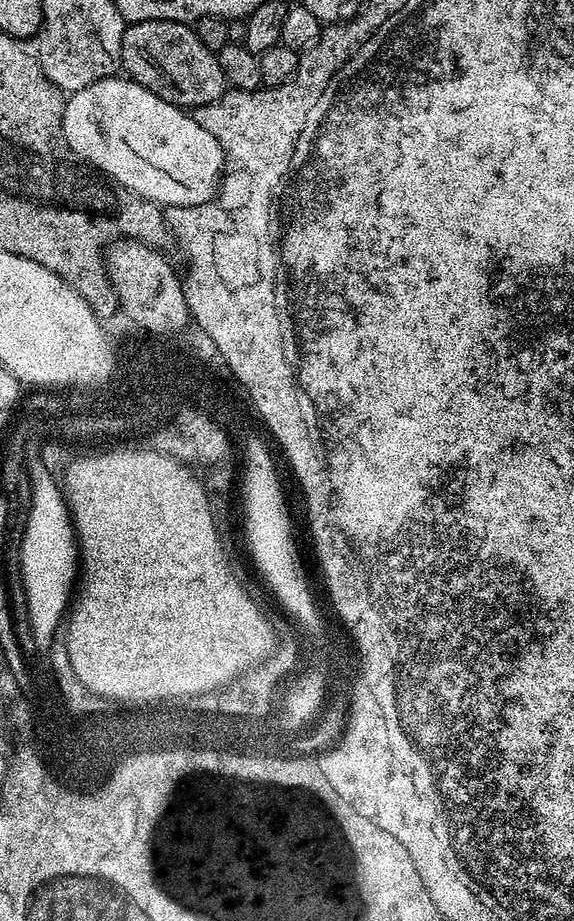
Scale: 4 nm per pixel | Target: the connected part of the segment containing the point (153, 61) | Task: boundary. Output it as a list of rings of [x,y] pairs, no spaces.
[[[179,20],[129,23],[122,34],[120,66],[127,79],[146,86],[146,90],[158,94],[158,98],[185,110],[205,108],[226,91],[217,53],[204,46],[195,31]]]

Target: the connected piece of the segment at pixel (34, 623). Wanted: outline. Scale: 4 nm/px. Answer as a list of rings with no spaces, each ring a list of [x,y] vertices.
[[[33,459],[27,465],[28,476],[32,480],[32,505],[30,506],[28,521],[24,528],[20,559],[21,585],[25,588],[26,610],[28,611],[27,631],[32,632],[32,644],[38,651],[47,653],[57,643],[56,631],[61,631],[66,620],[66,613],[70,608],[70,601],[74,596],[74,589],[78,584],[78,569],[81,567],[80,549],[78,537],[68,528],[68,515],[70,506],[62,505],[57,496],[56,488],[52,480],[49,480],[50,472],[45,469],[42,462]]]

